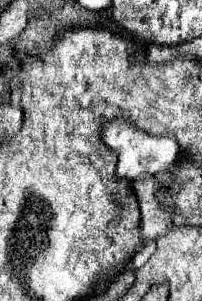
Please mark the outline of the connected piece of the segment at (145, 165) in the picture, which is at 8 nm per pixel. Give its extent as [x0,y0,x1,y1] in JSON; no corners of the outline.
[103,120,179,180]

